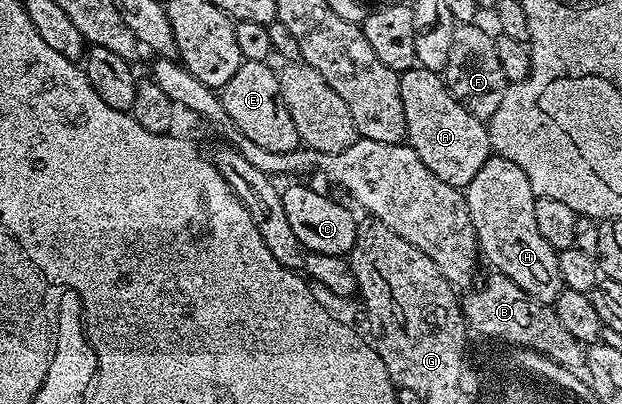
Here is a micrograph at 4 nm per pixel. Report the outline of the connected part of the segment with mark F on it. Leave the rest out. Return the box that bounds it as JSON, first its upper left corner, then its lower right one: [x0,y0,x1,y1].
[444,22,508,120]

